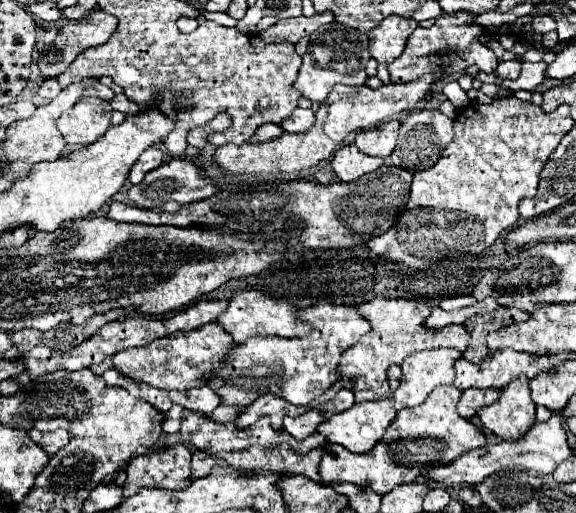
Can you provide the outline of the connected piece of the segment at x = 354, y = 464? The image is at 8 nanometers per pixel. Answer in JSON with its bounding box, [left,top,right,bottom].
[320,385,486,495]

